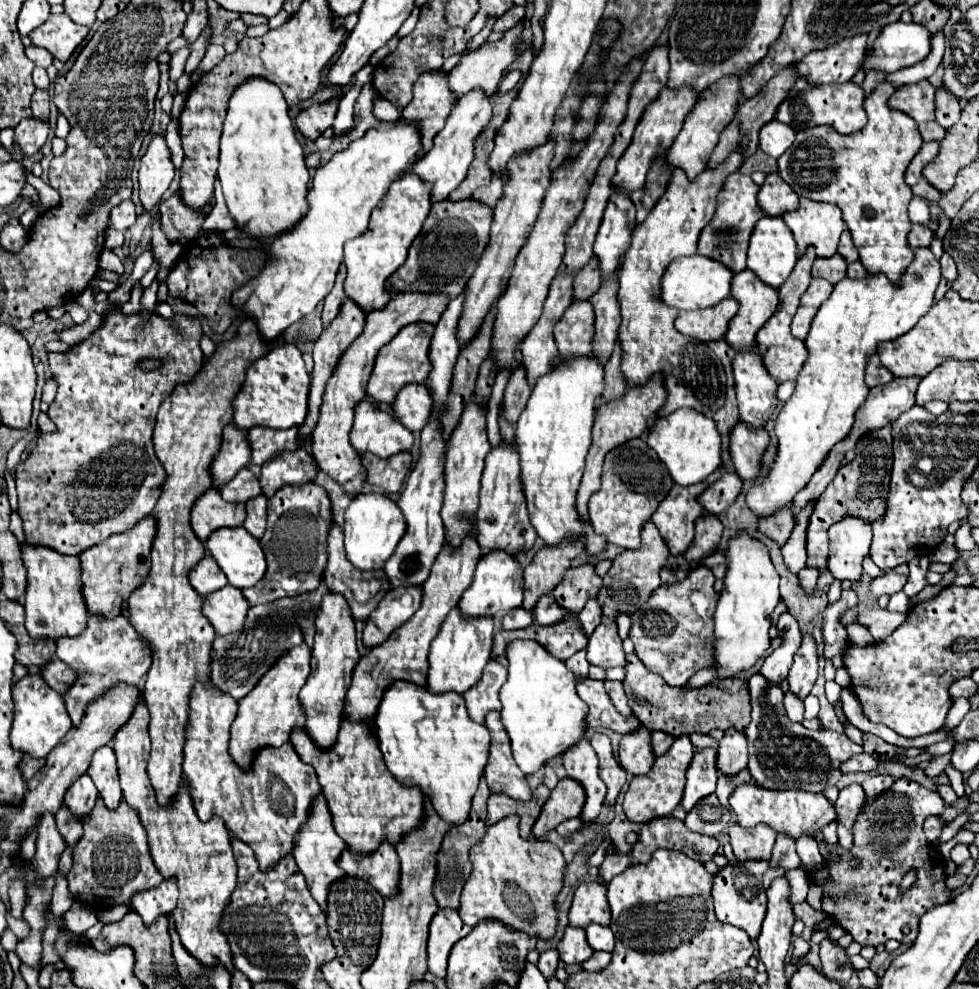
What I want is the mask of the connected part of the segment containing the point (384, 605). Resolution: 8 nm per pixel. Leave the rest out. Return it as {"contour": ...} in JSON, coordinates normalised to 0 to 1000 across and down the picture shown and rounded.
{"contour":[[[408,594],[397,598],[387,614],[377,622],[371,636],[371,652],[385,654],[397,646],[397,642],[410,634],[430,612],[430,594]]]}

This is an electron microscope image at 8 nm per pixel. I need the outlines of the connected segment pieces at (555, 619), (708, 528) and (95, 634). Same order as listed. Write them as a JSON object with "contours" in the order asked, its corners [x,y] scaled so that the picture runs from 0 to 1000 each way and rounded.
{"contours":[[[[557,602],[551,606],[544,622],[546,622],[546,630],[565,632],[565,630],[573,630],[573,626],[577,624],[577,618],[569,612],[569,608],[563,602]]],[[[718,519],[710,529],[710,545],[704,557],[700,557],[700,565],[704,565],[704,569],[714,569],[722,561],[726,561],[736,547],[736,539],[736,527],[730,521]]],[[[91,622],[89,636],[81,644],[64,644],[58,648],[58,664],[81,680],[81,689],[66,701],[66,715],[75,733],[85,727],[87,715],[95,707],[103,705],[122,689],[144,693],[154,674],[152,648],[136,636],[128,622],[120,622],[115,626]]]]}

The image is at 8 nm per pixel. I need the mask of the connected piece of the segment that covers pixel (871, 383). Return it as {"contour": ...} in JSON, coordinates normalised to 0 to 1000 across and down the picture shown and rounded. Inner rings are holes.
{"contour":[[[894,357],[890,363],[888,363],[888,369],[884,373],[884,387],[886,391],[894,391],[894,389],[904,389],[912,383],[912,379],[908,375],[904,375],[904,371],[900,369],[898,365],[898,359]]]}

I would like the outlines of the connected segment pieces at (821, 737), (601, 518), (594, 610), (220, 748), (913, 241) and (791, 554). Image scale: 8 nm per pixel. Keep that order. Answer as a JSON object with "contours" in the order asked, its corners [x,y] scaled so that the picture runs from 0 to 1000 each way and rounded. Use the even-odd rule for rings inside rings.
{"contours":[[[[771,680],[765,687],[767,699],[767,733],[761,737],[765,755],[765,782],[775,796],[790,800],[826,800],[841,802],[859,788],[859,774],[871,763],[882,761],[882,755],[871,751],[863,741],[847,737],[826,739],[818,731],[810,731],[802,723],[798,695],[785,693],[779,683]]],[[[659,442],[638,446],[636,450],[624,454],[618,460],[614,494],[606,498],[602,505],[602,525],[606,535],[618,541],[622,549],[634,551],[638,555],[655,553],[653,539],[685,492],[687,484],[681,472],[675,468],[671,458],[661,450]]],[[[604,606],[598,614],[596,614],[596,618],[589,622],[589,626],[591,626],[591,632],[593,632],[593,636],[596,636],[596,640],[602,644],[606,638],[608,638],[608,634],[614,630],[614,614],[612,614],[612,610],[608,608],[608,606]]],[[[201,695],[195,701],[195,727],[189,749],[187,784],[195,798],[199,822],[205,830],[218,824],[226,826],[240,848],[252,852],[267,881],[275,881],[301,856],[301,844],[316,828],[320,808],[328,802],[328,794],[318,774],[309,771],[297,751],[279,757],[271,755],[263,761],[256,780],[242,776],[234,763],[234,735],[240,727],[242,709],[226,701],[222,695]]],[[[933,228],[931,236],[928,236],[928,248],[931,252],[937,252],[937,250],[949,250],[953,244],[953,234],[949,230],[943,230],[943,228]]],[[[830,515],[818,517],[814,523],[814,533],[810,535],[806,547],[800,551],[798,561],[802,567],[802,573],[806,577],[810,577],[810,581],[814,581],[824,567],[824,557],[822,557],[822,537],[824,537],[824,529],[826,529],[826,521],[830,519]]]]}

